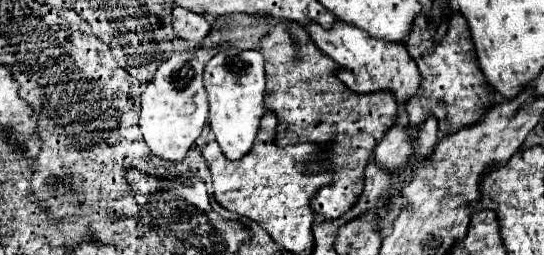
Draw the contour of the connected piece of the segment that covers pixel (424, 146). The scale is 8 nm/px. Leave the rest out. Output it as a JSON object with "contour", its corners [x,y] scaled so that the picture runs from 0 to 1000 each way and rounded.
{"contour":[[[790,459],[779,490],[768,506],[768,545],[761,545],[761,584],[765,584],[765,624],[783,624],[790,616],[798,569],[805,561],[805,475]]]}

